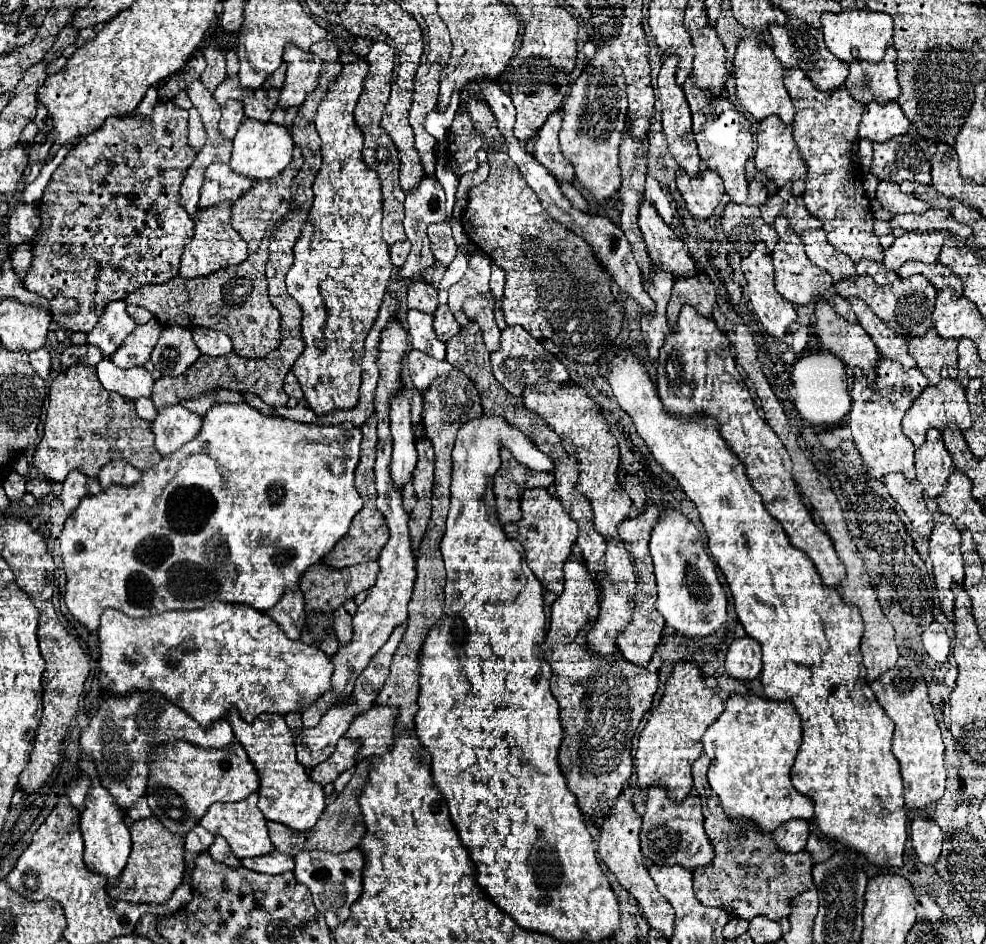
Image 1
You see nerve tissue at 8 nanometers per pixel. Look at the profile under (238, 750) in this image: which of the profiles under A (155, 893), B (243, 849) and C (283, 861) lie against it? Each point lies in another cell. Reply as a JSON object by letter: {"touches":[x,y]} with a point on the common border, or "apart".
{"A":{"touches":[167,828]},"B":{"touches":[225,802]},"C":"apart"}

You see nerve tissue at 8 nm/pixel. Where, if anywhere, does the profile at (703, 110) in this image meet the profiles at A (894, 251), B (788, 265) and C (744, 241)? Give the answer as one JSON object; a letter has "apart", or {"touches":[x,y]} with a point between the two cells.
{"A":"apart","B":"apart","C":{"touches":[742,201]}}

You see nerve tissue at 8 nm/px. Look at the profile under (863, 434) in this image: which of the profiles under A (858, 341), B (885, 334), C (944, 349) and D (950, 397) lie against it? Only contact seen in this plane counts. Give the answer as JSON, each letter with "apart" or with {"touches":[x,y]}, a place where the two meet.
{"A":{"touches":[877,365]},"B":{"touches":[898,363]},"C":{"touches":[923,374]},"D":{"touches":[905,413]}}

